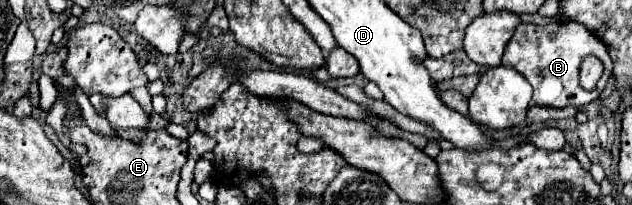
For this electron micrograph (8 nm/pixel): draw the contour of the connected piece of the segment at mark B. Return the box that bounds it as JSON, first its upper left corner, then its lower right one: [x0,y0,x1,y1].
[503,21,613,107]

